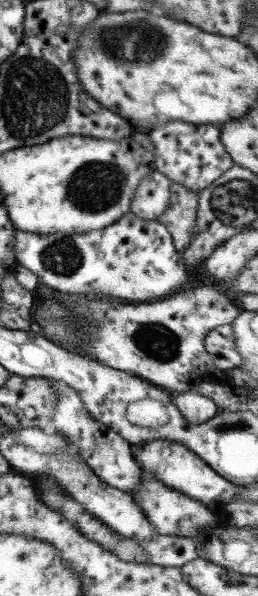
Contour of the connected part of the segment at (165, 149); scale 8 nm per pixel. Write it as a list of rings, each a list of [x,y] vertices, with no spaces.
[[[176,120],[152,128],[147,135],[154,148],[154,170],[196,194],[208,188],[213,180],[234,164],[220,143],[220,131],[215,125],[194,125]]]

